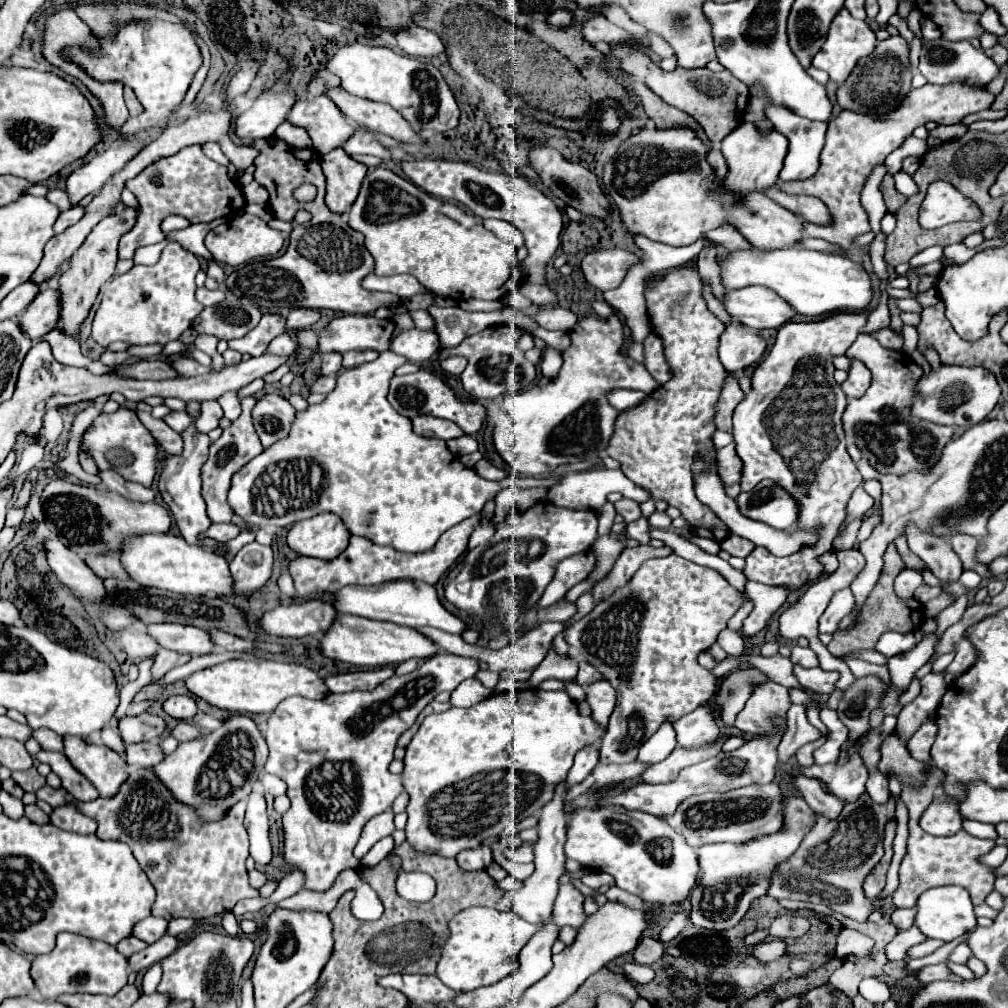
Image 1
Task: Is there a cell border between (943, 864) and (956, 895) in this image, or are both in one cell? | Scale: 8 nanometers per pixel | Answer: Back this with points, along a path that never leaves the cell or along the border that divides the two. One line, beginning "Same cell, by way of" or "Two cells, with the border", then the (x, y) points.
Two cells, with the border (915, 908), (915, 905), (918, 903), (919, 897), (927, 889), (949, 885), (963, 886), (970, 893), (973, 905), (975, 907)

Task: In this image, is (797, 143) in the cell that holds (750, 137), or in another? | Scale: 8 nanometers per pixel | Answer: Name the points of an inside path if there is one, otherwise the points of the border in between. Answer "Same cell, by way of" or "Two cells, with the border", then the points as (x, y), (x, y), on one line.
Two cells, with the border (774, 129), (780, 132), (780, 134), (783, 134), (788, 139), (788, 151), (783, 163), (783, 168), (781, 169), (779, 175), (779, 181)

